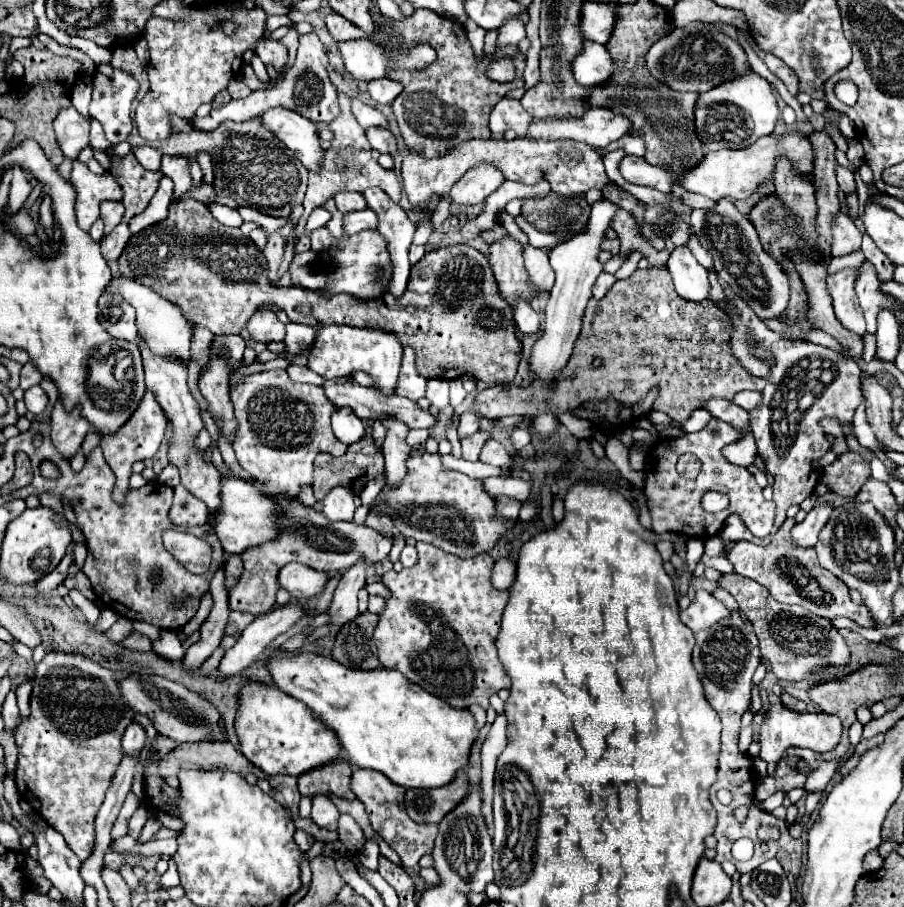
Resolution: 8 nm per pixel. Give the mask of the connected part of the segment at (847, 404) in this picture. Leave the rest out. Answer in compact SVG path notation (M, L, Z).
M709 269L709 281L711 281L709 301L713 301L713 305L725 303L737 311L737 315L727 313L727 319L731 319L729 337L735 333L737 319L741 319L745 323L743 329L747 329L747 339L749 331L755 331L755 341L763 349L777 355L775 367L765 367L763 363L759 365L759 373L765 373L765 377L771 379L771 383L767 383L765 389L761 391L763 399L759 401L759 405L749 411L749 421L755 433L759 455L765 461L767 471L773 473L775 477L773 501L775 501L775 525L779 529L779 525L785 521L787 507L799 505L805 497L809 497L821 479L819 459L829 451L831 441L827 439L827 433L823 431L819 421L825 417L835 417L843 427L843 435L851 433L855 409L863 401L859 383L861 369L851 357L843 357L837 351L807 341L791 341L767 329L765 323L757 319L753 309L741 297L737 295L729 297L723 291L717 273L713 269Z

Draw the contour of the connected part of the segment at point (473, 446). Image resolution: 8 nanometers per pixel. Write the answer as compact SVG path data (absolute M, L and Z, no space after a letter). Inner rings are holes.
M479 429L477 433L465 437L463 439L463 459L467 459L467 461L479 461L479 453L481 453L483 445L489 439L491 439L491 433L483 431L483 429Z

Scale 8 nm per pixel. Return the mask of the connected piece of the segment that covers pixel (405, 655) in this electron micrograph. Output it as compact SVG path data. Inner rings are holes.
M417 543L417 551L419 551L419 563L411 569L403 569L401 573L395 573L395 571L389 571L381 577L381 583L391 591L389 597L385 597L385 609L379 611L379 623L375 627L375 643L377 643L377 653L379 653L379 661L385 669L397 669L401 671L411 683L415 685L421 685L425 691L429 691L431 695L447 701L449 705L453 707L469 707L473 703L481 705L481 707L489 707L489 697L493 693L497 693L499 689L503 687L511 687L511 681L509 681L509 675L505 671L505 667L501 667L499 663L499 657L497 657L497 647L495 647L495 637L499 635L499 627L501 627L501 615L503 615L503 609L509 601L509 593L507 591L501 591L501 589L495 589L493 583L491 583L491 569L493 569L493 559L485 553L485 555L477 555L477 557L471 557L471 559L459 559L455 555L449 555L429 543Z

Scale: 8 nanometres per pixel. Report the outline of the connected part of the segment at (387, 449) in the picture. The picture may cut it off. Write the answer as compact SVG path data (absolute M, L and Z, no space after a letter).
M383 419L383 427L387 429L383 443L387 485L383 487L383 491L391 491L391 487L395 487L405 477L405 459L411 453L411 447L405 441L409 427L405 427L405 423L397 419Z

